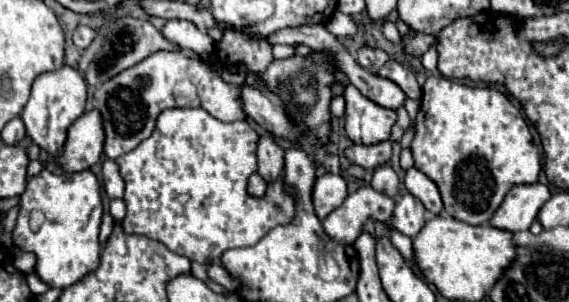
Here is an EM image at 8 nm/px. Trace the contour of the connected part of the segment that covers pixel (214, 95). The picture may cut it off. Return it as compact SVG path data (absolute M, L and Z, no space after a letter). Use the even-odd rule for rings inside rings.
M156 51L148 55L134 67L106 81L100 89L96 89L94 97L102 113L104 131L106 131L104 153L110 159L116 159L132 151L140 141L150 137L158 113L168 107L204 107L212 117L224 123L246 119L240 87L226 83L204 61L196 57L188 57L182 51ZM118 89L122 89L124 95L128 97L116 99Z

